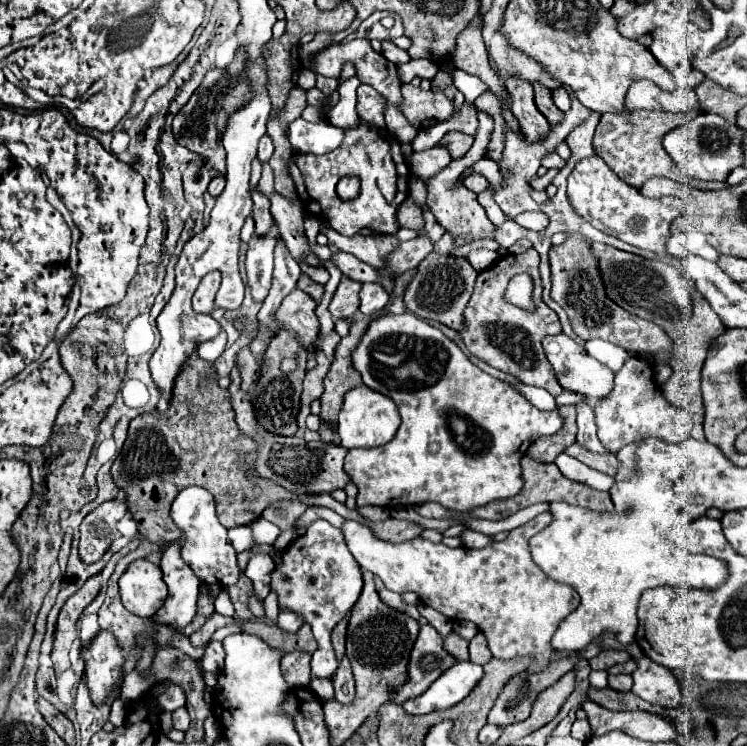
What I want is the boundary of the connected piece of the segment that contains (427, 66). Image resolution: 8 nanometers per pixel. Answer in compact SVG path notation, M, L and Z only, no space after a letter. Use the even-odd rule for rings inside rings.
M411 59L409 63L405 63L405 65L401 65L401 67L397 67L397 71L399 71L399 77L401 77L401 81L403 83L411 83L413 81L413 77L421 77L421 79L431 79L435 73L437 73L437 65L433 65L431 61L427 61L427 59Z

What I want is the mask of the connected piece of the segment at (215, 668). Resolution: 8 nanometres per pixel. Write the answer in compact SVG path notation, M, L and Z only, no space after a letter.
M211 641L202 658L202 667L205 672L217 673L224 667L225 651L222 642Z

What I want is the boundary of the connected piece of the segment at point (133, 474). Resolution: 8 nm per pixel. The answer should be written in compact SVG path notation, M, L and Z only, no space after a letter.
M195 347L175 379L167 411L161 413L155 409L131 421L127 441L113 461L111 477L113 483L125 491L127 507L137 521L139 533L155 545L169 545L181 537L181 530L169 517L169 509L183 487L199 485L211 491L217 517L227 529L255 521L263 509L277 499L295 499L293 493L259 475L255 483L245 477L245 467L255 473L255 447L257 445L235 425L229 393L217 385L215 363L201 359Z

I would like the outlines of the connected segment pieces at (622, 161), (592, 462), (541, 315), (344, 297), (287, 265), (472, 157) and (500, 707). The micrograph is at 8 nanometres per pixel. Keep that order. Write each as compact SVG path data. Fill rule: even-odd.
M637 109L637 111L631 111L631 113L603 113L603 115L601 115L601 121L599 121L599 125L597 125L597 131L595 131L595 139L593 139L595 153L597 153L603 161L607 161L607 165L609 165L621 179L625 179L629 185L633 185L633 187L637 187L637 189L639 189L649 177L655 177L655 175L669 177L669 179L673 179L673 181L681 181L681 183L687 183L687 185L697 187L697 189L703 189L703 191L727 189L729 183L701 181L701 179L691 179L691 177L683 175L683 173L677 169L677 165L673 165L673 161L667 157L667 153L665 153L665 149L663 149L663 145L661 145L661 137L663 137L669 129L673 129L673 127L677 127L677 125L681 125L681 123L685 123L685 121L689 121L689 119L693 119L695 115L697 115L695 109L689 111L689 113L647 111L647 109Z
M573 443L571 447L565 449L565 453L571 455L571 457L575 457L575 459L579 459L581 463L585 463L585 465L597 469L597 471L603 471L603 473L611 475L611 477L617 473L617 467L619 467L617 455L615 455L615 453L609 453L609 451L601 455L601 453L593 453L593 451L583 449L581 445Z
M527 249L521 255L505 255L501 257L493 267L481 271L475 281L473 295L465 307L465 325L457 335L463 339L467 345L469 353L475 355L477 359L485 361L491 367L497 367L505 373L511 373L519 377L527 385L543 387L547 389L553 397L557 397L563 387L559 385L555 371L543 353L541 339L545 335L557 335L561 331L561 323L557 319L557 313L551 311L543 301L541 301L541 277L539 277L539 255L535 249ZM517 273L529 273L533 277L533 303L535 309L527 311L517 305L511 305L505 301L505 289L509 283L509 277L515 277Z
M343 277L333 299L331 299L331 305L329 305L329 311L335 319L347 319L351 321L355 317L355 313L359 311L359 289L361 289L361 283L349 279L349 277Z
M283 241L277 243L275 249L275 271L273 271L273 287L267 295L267 299L263 301L263 307L257 315L263 331L273 331L273 313L277 309L277 305L281 305L281 299L297 285L301 277L301 269L299 263L293 263L291 253L285 249Z
M477 111L477 117L479 117L479 129L477 129L477 135L475 135L475 143L471 147L471 151L457 159L457 161L451 161L443 171L439 171L433 179L425 181L425 187L429 189L429 209L433 211L433 215L437 217L437 221L455 237L455 247L461 247L473 239L495 239L497 235L497 229L495 225L489 221L485 209L479 205L477 201L477 195L473 191L469 191L461 181L461 173L471 167L475 161L483 159L485 151L487 151L487 145L489 145L491 129L493 129L493 117L487 113L487 111Z
M567 657L567 659L561 659L561 661L549 663L547 669L543 669L537 675L529 675L529 673L523 671L517 677L513 677L505 685L501 695L497 697L493 709L489 711L487 723L509 725L509 723L517 723L517 721L527 719L529 713L531 713L531 703L535 701L537 693L541 689L551 687L569 669L573 669L575 663L577 663L577 657Z

